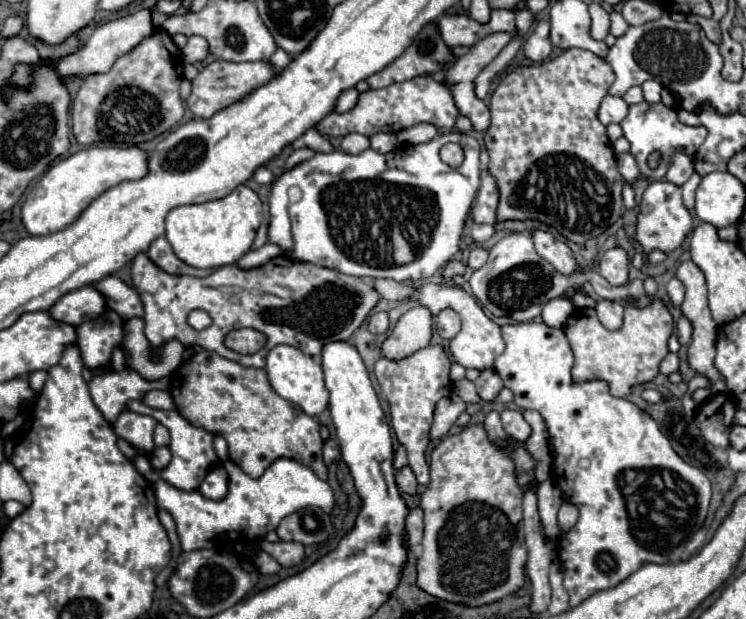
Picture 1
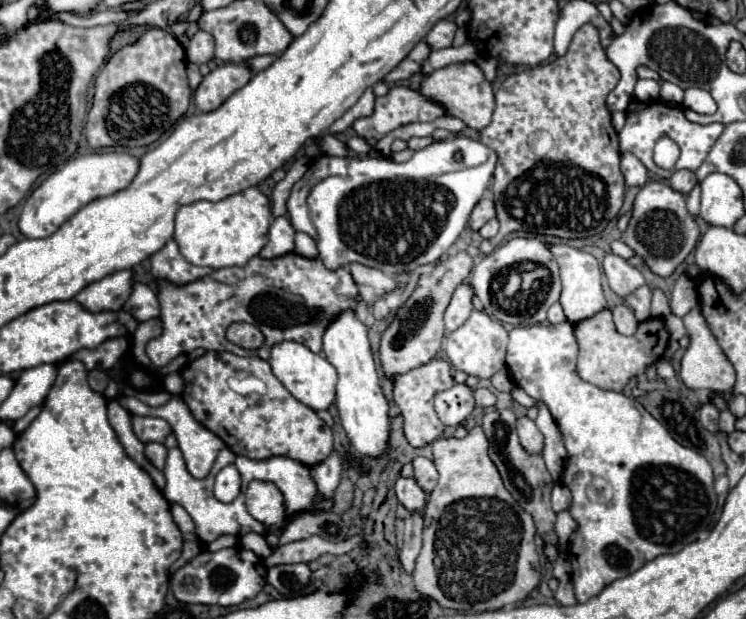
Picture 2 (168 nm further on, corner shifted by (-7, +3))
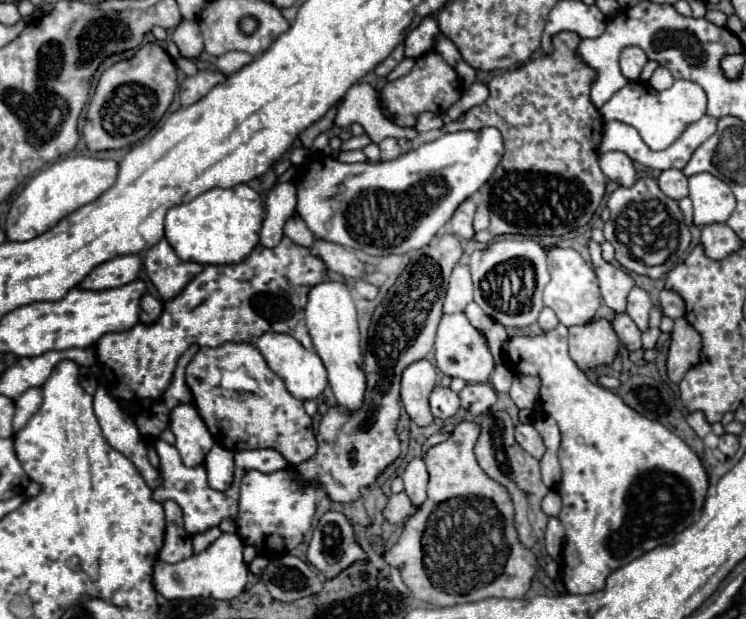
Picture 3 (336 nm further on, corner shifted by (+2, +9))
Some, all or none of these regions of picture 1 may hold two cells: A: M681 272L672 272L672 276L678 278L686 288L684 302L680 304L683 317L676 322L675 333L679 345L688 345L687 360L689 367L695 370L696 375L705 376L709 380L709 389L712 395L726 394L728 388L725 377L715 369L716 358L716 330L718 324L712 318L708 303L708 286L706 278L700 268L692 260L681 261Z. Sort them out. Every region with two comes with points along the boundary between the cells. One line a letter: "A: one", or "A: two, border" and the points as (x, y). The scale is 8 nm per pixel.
A: two, border (684, 316), (691, 326), (691, 337), (688, 345)

